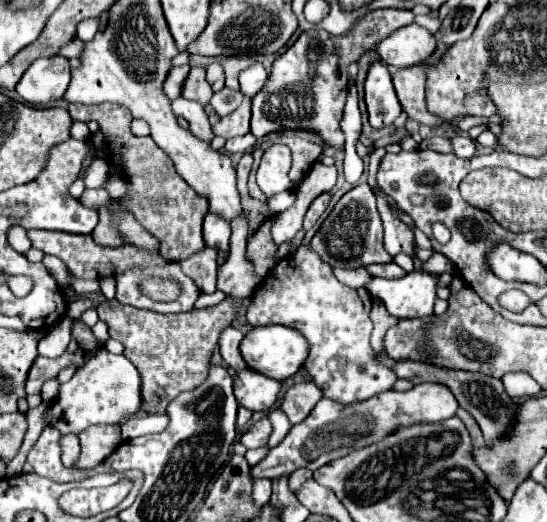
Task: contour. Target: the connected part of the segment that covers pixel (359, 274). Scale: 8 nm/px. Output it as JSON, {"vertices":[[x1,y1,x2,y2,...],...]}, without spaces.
{"vertices":[[359,268,359,270,335,270,335,276,343,284,347,284,351,288,363,288,371,280,371,276,369,276,369,272,365,268]]}

